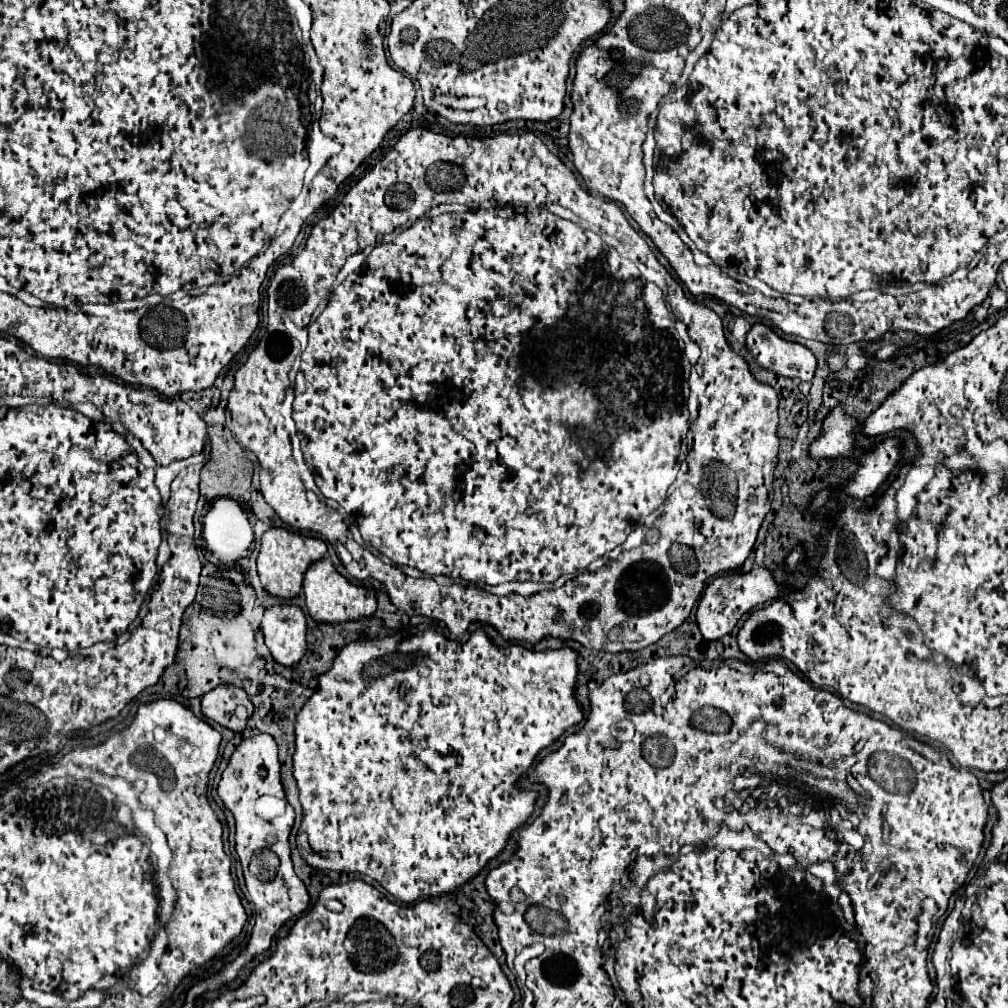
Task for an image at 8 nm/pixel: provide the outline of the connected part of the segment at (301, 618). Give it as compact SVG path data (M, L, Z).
M275 605L267 609L261 631L273 659L283 667L297 665L307 651L307 621L303 611L295 605Z

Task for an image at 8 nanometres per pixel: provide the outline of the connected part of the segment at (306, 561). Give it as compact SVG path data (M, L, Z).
M279 527L265 531L265 535L261 539L261 551L257 557L257 573L259 573L263 589L273 597L293 599L301 591L303 575L309 569L309 565L323 559L325 553L327 553L327 545L321 539L303 537L299 533L291 533L287 529L279 529Z

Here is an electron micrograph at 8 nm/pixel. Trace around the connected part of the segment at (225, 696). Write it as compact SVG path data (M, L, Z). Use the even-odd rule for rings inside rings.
M219 685L201 697L201 713L217 721L221 727L231 729L233 733L241 733L245 729L245 721L235 717L237 705L245 705L247 711L253 713L253 705L247 693L235 685Z

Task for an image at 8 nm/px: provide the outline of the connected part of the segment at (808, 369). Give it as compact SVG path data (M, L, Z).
M755 323L751 327L751 331L747 333L747 347L763 369L769 369L781 377L791 377L799 381L813 379L813 373L817 367L815 355L799 343L781 339L767 325Z

